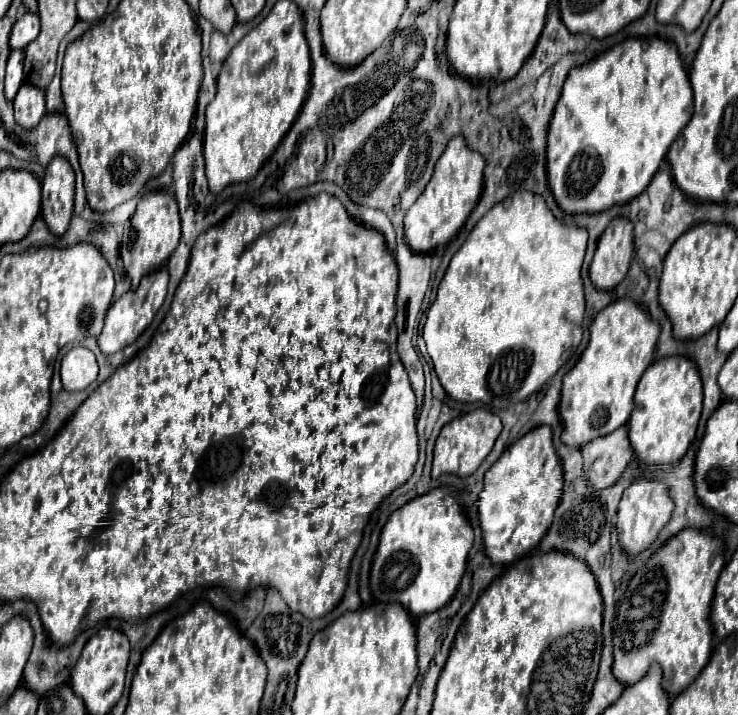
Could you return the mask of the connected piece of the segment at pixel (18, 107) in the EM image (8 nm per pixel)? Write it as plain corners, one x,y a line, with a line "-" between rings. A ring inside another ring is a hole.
24,83
14,99
14,117
24,129
32,129
44,117
44,91

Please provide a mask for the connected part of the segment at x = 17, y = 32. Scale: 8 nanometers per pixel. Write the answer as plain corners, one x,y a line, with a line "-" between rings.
26,13
12,27
10,49
24,49
28,43
32,43
36,39
38,33
40,33
40,19
38,19
38,15

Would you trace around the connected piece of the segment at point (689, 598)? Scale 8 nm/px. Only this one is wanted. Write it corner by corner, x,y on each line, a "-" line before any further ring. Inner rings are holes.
682,531
660,547
632,577
626,599
618,607
620,615
614,621
612,673
622,685
640,681
654,663
662,669
662,687
668,695
678,695
696,679
712,651
708,615
722,567
722,539
714,539
706,531

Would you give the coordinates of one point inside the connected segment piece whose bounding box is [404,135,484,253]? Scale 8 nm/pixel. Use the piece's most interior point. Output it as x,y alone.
456,184

